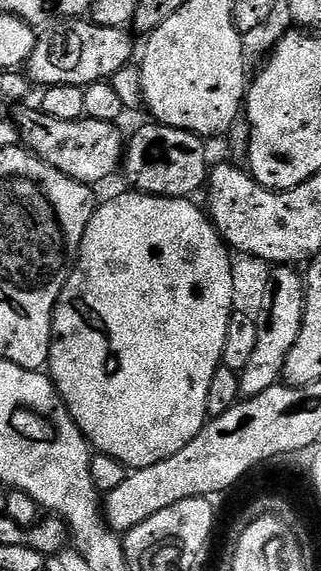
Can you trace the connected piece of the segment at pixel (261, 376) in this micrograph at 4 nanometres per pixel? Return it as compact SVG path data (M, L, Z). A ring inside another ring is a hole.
M274 266L271 270L262 311L257 318L258 344L247 365L238 374L242 396L254 397L262 394L269 387L278 384L282 378L285 359L299 337L302 311L305 310L304 280L294 271L290 266Z

